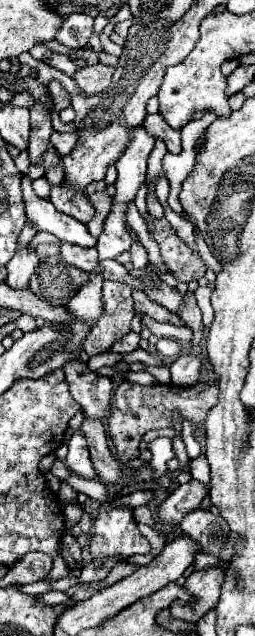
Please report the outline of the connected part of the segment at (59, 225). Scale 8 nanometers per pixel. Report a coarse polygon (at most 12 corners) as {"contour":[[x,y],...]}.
{"contour":[[22,179],[26,219],[38,231],[80,247],[96,245],[84,223],[36,197]]}

